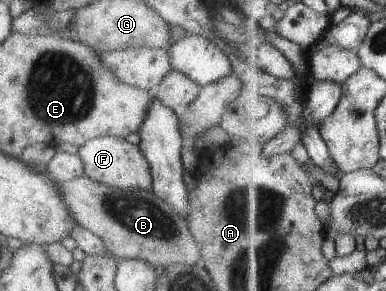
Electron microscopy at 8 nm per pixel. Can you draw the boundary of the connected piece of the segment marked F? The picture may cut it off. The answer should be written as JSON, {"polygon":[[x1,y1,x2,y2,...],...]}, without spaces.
{"polygon":[[113,136,96,137,80,145,75,152,83,164,83,176,122,190,143,190,150,192,150,171,148,163,136,145,127,143,124,138]]}

